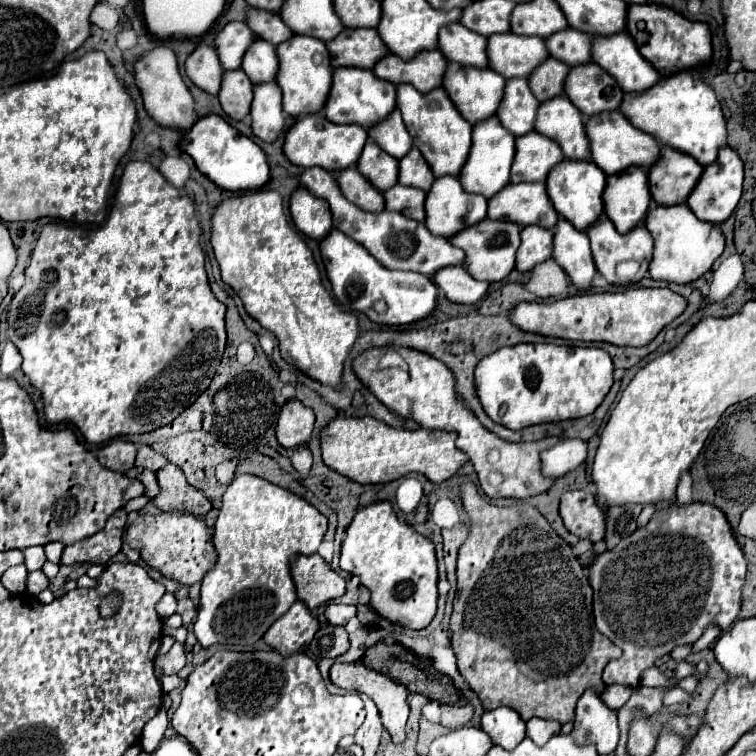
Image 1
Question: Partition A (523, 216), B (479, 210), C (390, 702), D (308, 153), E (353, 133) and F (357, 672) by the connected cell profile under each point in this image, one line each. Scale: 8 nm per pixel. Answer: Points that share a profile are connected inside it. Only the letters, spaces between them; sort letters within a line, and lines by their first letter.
A
B
C F
D E

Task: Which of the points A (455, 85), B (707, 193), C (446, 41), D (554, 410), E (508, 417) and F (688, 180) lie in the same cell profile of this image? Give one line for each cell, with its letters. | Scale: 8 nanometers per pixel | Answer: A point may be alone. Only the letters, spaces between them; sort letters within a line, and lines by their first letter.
A
B
C
D E
F

